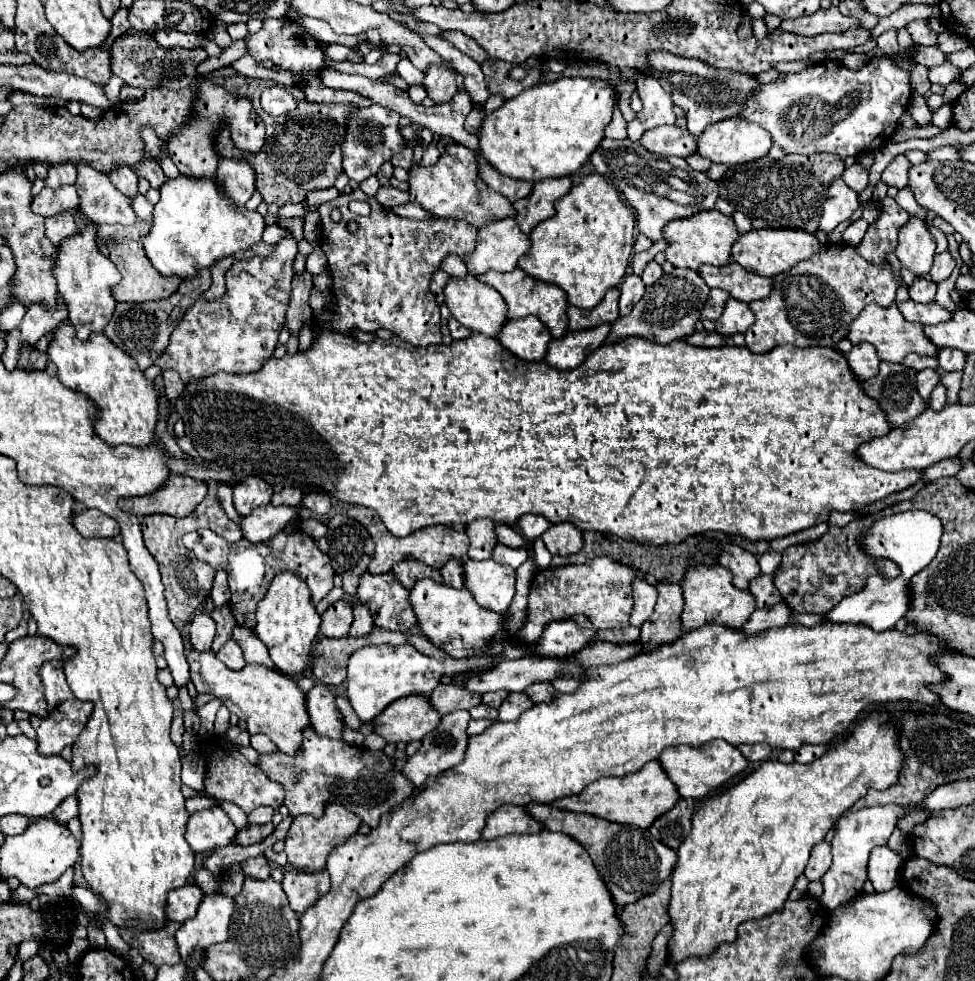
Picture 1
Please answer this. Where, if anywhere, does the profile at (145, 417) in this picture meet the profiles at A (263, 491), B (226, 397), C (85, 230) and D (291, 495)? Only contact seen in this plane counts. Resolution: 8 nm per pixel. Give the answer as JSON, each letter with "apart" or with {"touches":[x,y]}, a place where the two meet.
{"A":"apart","B":"apart","C":{"touches":[76,334]},"D":"apart"}

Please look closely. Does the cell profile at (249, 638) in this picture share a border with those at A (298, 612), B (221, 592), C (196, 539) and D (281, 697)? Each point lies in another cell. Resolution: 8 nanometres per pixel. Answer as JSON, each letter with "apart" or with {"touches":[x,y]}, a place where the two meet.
{"A":{"touches":[266,647]},"B":"apart","C":{"touches":[244,627]},"D":{"touches":[262,665]}}

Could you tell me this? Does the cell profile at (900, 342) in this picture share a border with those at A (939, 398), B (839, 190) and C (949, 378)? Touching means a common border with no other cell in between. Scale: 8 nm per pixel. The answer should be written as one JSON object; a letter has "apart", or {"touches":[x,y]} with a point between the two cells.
{"A":"apart","B":"apart","C":"apart"}

